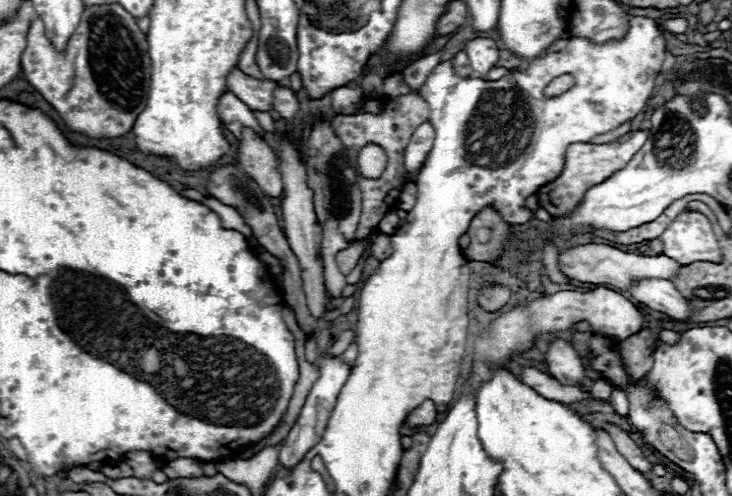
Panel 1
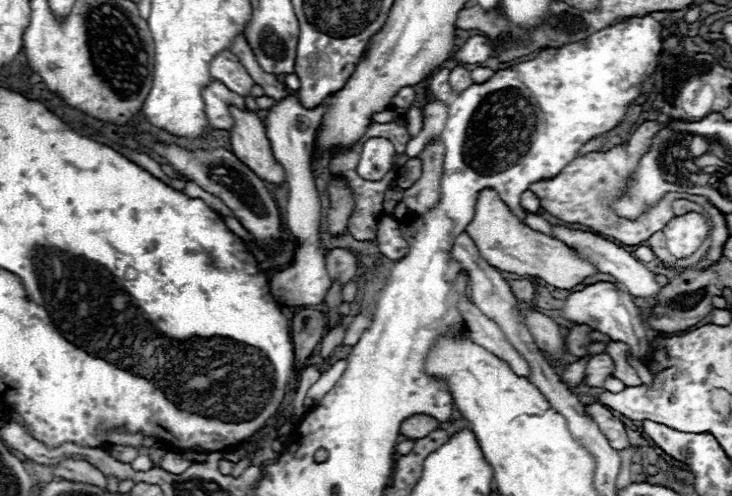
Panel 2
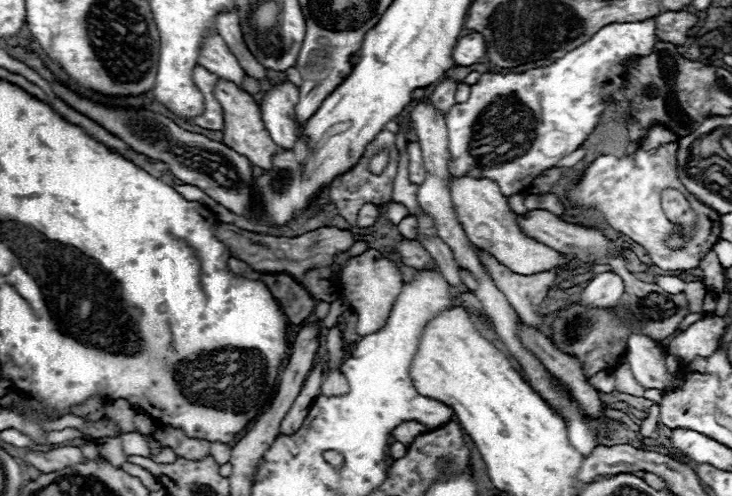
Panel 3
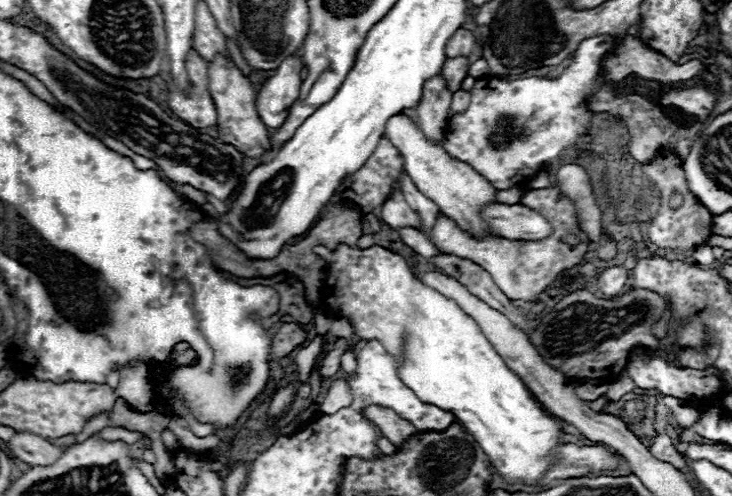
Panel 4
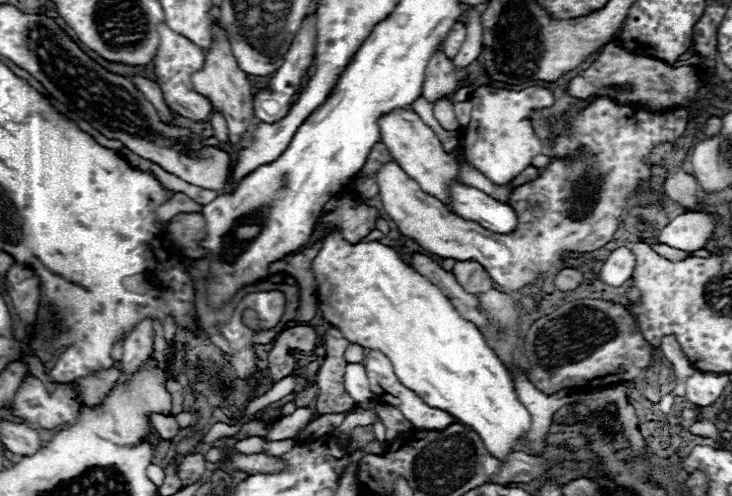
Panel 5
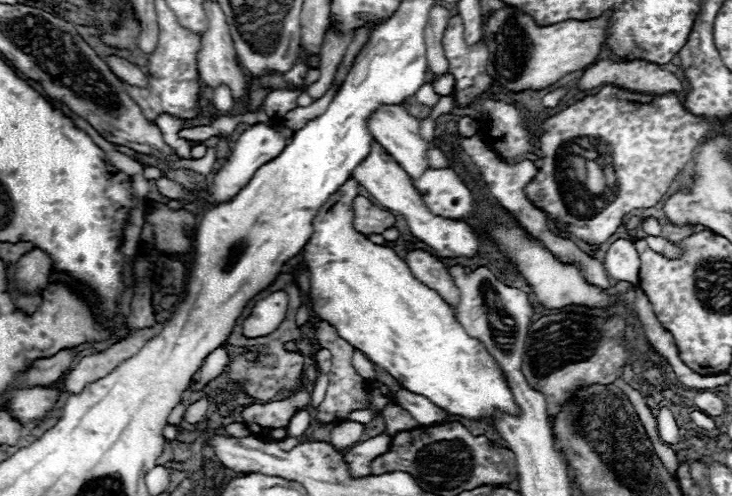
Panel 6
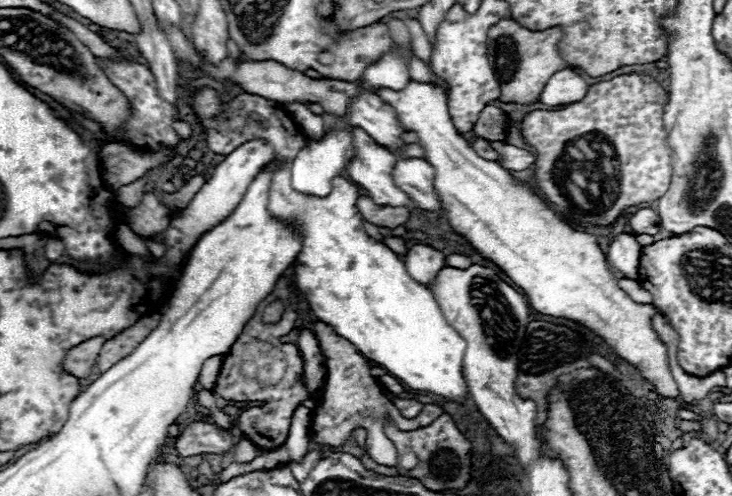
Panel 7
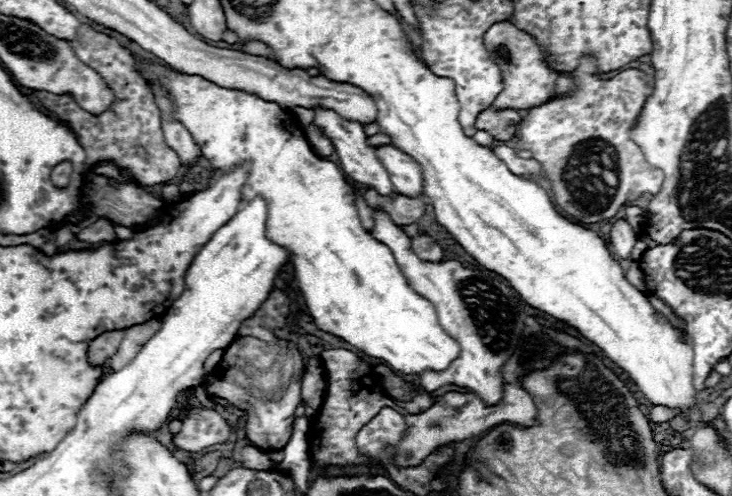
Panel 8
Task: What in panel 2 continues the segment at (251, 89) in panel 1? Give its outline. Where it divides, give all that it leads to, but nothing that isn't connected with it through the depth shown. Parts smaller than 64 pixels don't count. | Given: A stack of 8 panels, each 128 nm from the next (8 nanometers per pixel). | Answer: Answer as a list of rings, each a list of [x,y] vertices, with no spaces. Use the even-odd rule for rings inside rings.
[[[222,50],[214,56],[214,60],[210,62],[210,76],[220,80],[228,90],[240,96],[248,96],[250,88],[254,86],[254,80],[246,72],[246,68],[242,68],[240,60],[230,50]]]

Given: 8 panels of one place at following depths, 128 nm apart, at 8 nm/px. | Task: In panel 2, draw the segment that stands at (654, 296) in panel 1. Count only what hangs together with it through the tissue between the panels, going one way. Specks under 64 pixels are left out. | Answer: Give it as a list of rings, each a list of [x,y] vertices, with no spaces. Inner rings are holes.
[[[552,226],[552,238],[562,240],[566,246],[574,248],[578,256],[590,260],[600,272],[612,274],[618,282],[626,284],[632,296],[656,296],[660,292],[660,286],[654,282],[654,274],[640,262],[636,260],[630,252],[620,248],[616,242],[606,240],[604,236],[598,236],[596,232],[584,232],[584,230],[572,230],[568,226]]]

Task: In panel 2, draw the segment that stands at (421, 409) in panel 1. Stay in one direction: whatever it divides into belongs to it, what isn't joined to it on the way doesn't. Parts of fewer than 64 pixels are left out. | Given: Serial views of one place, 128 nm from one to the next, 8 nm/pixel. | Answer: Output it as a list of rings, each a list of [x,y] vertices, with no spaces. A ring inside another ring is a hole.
[[[416,414],[402,422],[400,434],[404,434],[408,440],[416,440],[418,436],[426,436],[426,432],[434,432],[434,428],[438,428],[438,426],[440,426],[440,422],[436,418]]]

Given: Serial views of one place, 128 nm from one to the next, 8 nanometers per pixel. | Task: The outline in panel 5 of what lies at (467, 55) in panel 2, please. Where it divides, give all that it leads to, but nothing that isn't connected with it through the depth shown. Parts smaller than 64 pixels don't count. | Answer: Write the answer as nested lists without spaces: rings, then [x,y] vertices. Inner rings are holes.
[[[456,22],[456,24],[454,24],[454,28],[448,32],[448,36],[446,36],[446,40],[444,40],[444,44],[442,44],[444,54],[446,54],[450,60],[458,54],[458,50],[460,50],[460,46],[462,46],[464,38],[466,38],[466,28],[464,28],[464,24],[462,24],[462,22]]]

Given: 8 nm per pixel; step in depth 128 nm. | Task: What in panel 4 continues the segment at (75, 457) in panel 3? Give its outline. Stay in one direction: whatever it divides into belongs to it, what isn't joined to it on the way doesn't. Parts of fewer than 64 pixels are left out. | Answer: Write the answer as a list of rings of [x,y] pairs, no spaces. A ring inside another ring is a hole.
[[[16,432],[8,444],[12,454],[30,466],[48,466],[62,454],[60,448],[32,432]]]

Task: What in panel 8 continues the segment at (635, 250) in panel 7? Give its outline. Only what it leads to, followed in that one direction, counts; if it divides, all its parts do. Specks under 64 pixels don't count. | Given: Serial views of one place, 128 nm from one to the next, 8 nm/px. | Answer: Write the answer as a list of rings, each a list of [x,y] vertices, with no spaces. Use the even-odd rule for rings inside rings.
[[[616,220],[610,230],[610,244],[616,258],[630,258],[630,252],[636,244],[636,232],[626,220]]]

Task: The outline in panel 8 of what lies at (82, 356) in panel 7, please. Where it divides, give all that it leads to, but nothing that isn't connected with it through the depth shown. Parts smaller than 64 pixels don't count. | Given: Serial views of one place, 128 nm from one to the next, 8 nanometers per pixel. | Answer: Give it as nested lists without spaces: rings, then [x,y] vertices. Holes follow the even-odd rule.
[[[114,330],[98,336],[88,348],[88,360],[92,364],[108,364],[110,362],[108,358],[112,358],[118,352],[122,338],[124,338],[124,330]]]

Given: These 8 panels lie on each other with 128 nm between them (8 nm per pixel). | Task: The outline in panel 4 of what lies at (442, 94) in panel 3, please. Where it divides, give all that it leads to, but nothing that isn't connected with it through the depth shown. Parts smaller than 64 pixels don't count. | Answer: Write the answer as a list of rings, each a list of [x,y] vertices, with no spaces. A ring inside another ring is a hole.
[[[458,56],[458,58],[454,58],[454,60],[450,60],[450,58],[446,60],[442,74],[444,74],[444,78],[448,80],[448,86],[450,86],[452,92],[460,90],[462,80],[468,76],[468,66],[470,66],[468,56]]]

